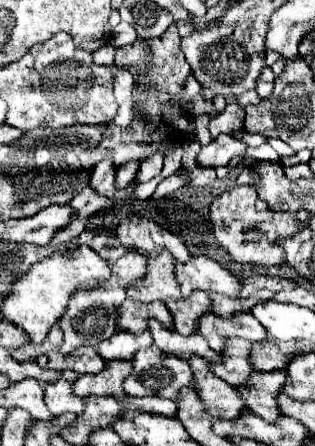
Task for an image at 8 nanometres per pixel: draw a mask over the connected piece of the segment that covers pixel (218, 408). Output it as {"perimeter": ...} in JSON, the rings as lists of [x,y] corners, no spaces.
{"perimeter":[[[190,357],[188,363],[194,375],[192,387],[204,401],[206,409],[210,409],[210,413],[226,415],[226,419],[234,419],[238,417],[238,413],[248,413],[246,405],[238,401],[238,393],[234,393],[234,387],[210,373],[210,363],[206,359]]]}

